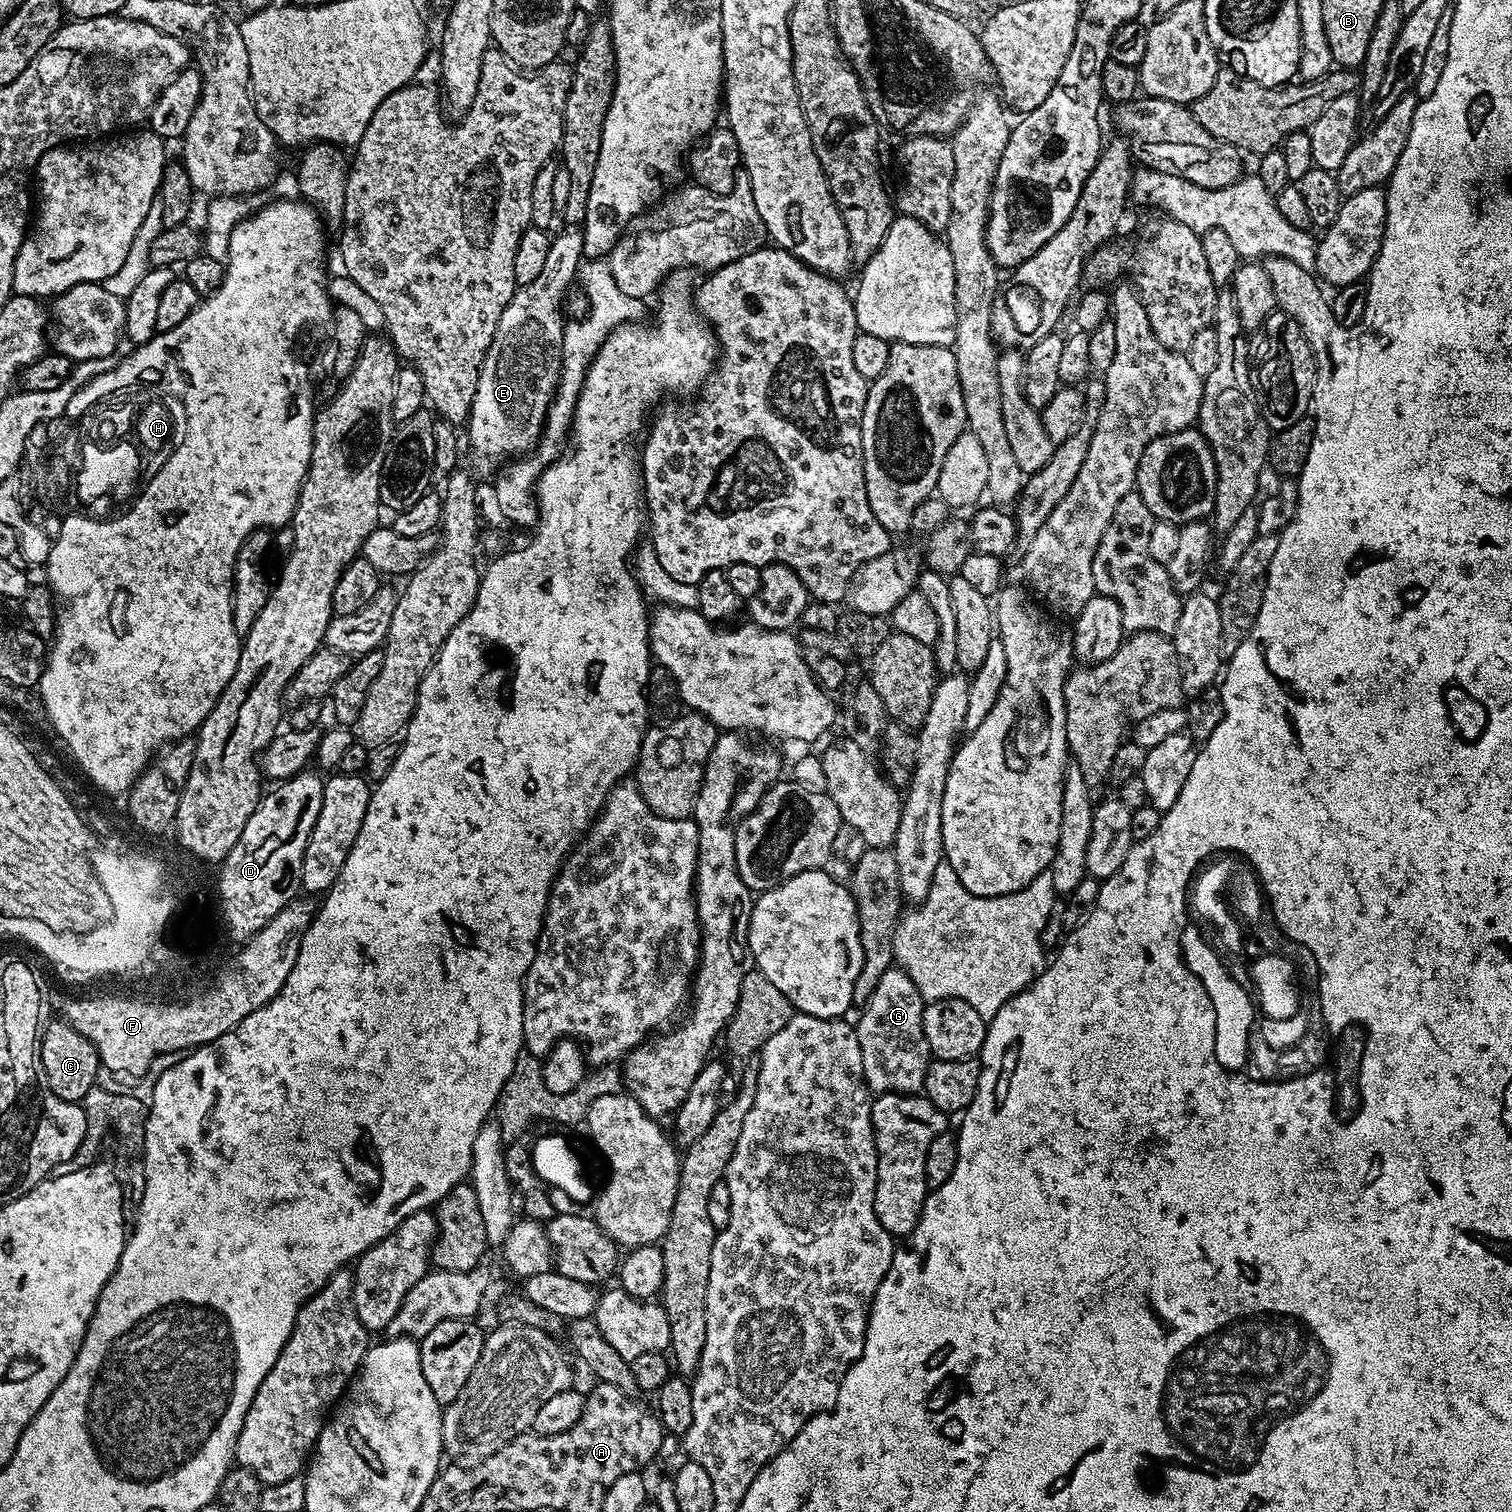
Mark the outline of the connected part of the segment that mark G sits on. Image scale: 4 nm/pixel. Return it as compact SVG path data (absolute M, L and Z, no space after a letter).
M893 966L878 978L878 986L863 1004L860 1021L854 1027L858 1046L862 1050L864 1080L869 1093L902 1092L920 1094L924 1091L924 1079L930 1063L928 1043L922 1030L922 1014L925 1000L918 994L918 986L899 968Z

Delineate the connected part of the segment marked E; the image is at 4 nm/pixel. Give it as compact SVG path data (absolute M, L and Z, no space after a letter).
M565 227L565 232L555 233L552 236L552 245L546 253L546 263L542 265L542 271L538 273L538 278L534 278L534 282L519 285L516 293L510 298L510 302L506 306L506 310L502 310L502 318L498 318L498 326L494 330L494 338L490 342L487 354L484 355L484 361L480 367L478 374L478 386L474 390L474 402L472 409L466 421L466 429L468 428L468 440L472 443L472 448L480 456L485 456L488 460L504 460L509 458L520 458L537 447L538 441L544 435L544 419L548 417L548 407L552 405L552 400L556 396L556 387L560 384L560 359L562 358L562 338L564 337L564 325L566 323L565 315L562 309L565 307L565 297L569 289L573 287L574 281L577 279L580 271L580 265L585 259L584 255L584 234L579 227Z

